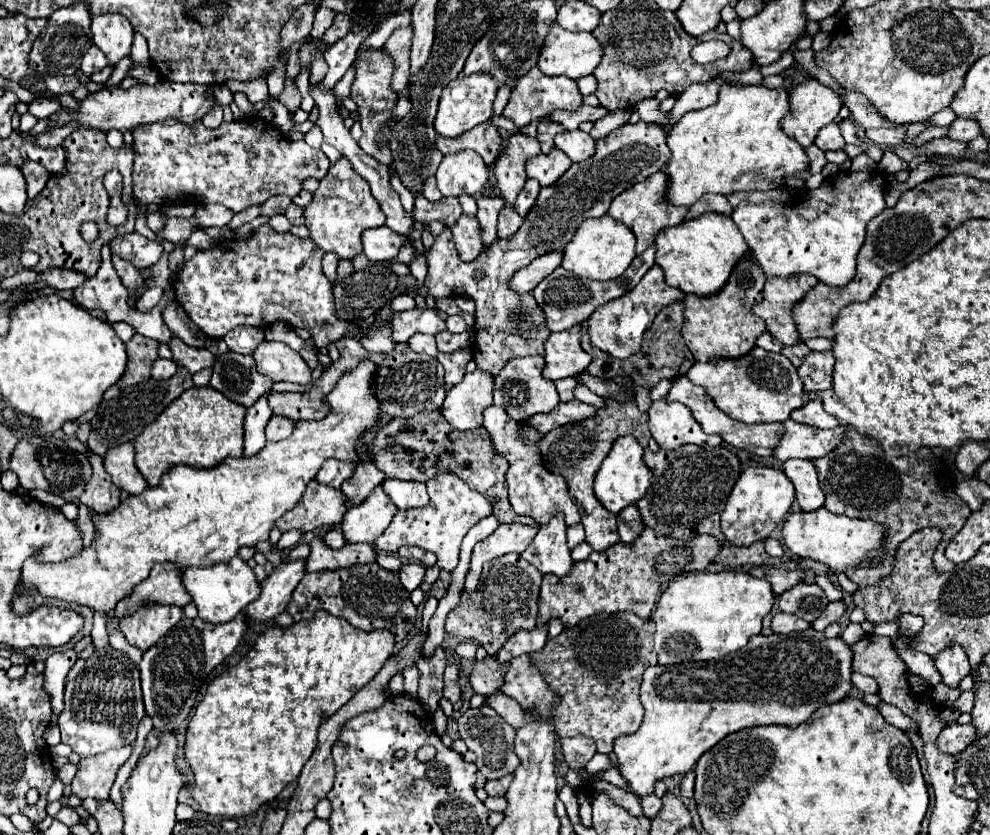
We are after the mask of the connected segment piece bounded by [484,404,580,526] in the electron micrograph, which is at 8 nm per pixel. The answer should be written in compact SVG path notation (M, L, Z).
M492 404L484 410L484 428L490 432L490 438L492 438L492 444L494 444L496 452L502 454L510 462L510 468L506 472L506 482L508 482L508 494L510 494L510 504L512 504L514 512L530 516L538 524L548 524L548 520L552 516L562 512L566 516L566 526L578 524L580 522L578 506L572 504L566 480L562 476L550 474L542 466L542 456L540 456L538 446L536 444L526 444L520 438L520 424L516 420L512 420L504 412L504 408Z

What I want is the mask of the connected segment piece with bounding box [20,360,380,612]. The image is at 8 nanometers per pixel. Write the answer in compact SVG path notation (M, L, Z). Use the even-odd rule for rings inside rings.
M364 360L356 368L344 372L332 392L324 398L330 406L330 412L324 420L296 422L290 438L280 442L268 442L264 450L252 458L226 458L220 466L212 470L174 466L168 474L164 474L158 488L148 488L140 496L130 496L126 502L120 502L120 506L112 512L98 514L92 522L100 532L100 538L94 540L90 548L84 548L80 556L56 564L44 564L32 558L26 560L20 590L36 588L48 598L84 604L94 608L96 612L110 612L116 602L122 600L122 596L128 596L134 586L140 584L140 580L148 578L148 572L158 562L176 562L182 568L192 564L210 566L216 562L232 560L232 556L236 556L242 546L256 546L256 542L268 540L276 520L296 506L308 482L314 480L314 476L328 458L336 458L342 462L358 462L360 454L366 452L364 436L376 430L380 424L380 400L374 394L374 374L378 370L378 364Z

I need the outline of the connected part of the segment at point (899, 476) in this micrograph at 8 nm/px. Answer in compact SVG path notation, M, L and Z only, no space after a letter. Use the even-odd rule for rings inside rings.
M846 426L844 438L840 442L840 448L828 452L828 456L812 460L818 470L820 488L826 496L826 508L838 514L844 514L848 518L868 518L874 522L886 522L886 556L884 560L874 568L858 568L846 574L852 582L858 586L874 586L880 580L884 580L890 574L890 568L894 566L896 548L912 536L916 530L922 530L926 526L936 526L942 530L944 538L936 548L936 570L938 572L950 572L956 564L950 562L944 556L944 550L948 542L960 532L964 526L964 520L970 516L970 508L954 494L952 484L942 484L946 480L942 464L934 458L932 450L920 448L916 452L908 452L900 458L886 456L878 444L874 444L870 438L864 438L856 432L856 428Z

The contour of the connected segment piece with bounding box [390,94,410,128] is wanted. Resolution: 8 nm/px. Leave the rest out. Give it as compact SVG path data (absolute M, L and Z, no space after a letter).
M400 94L400 100L398 100L396 108L394 108L394 118L392 118L392 122L390 122L390 128L392 128L392 124L396 124L396 120L398 120L400 116L408 114L408 110L410 110L410 98L408 98L408 94Z

